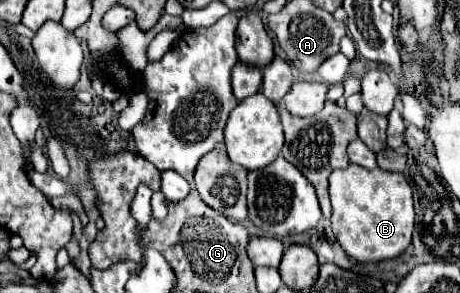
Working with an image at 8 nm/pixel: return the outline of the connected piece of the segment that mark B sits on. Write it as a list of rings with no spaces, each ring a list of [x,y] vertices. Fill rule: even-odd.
[[[393,148],[381,150],[377,154],[377,166],[375,170],[365,170],[363,166],[349,164],[345,170],[333,170],[329,178],[333,234],[341,248],[361,264],[397,258],[411,244],[415,228],[413,192],[401,174],[405,170],[405,152]]]

